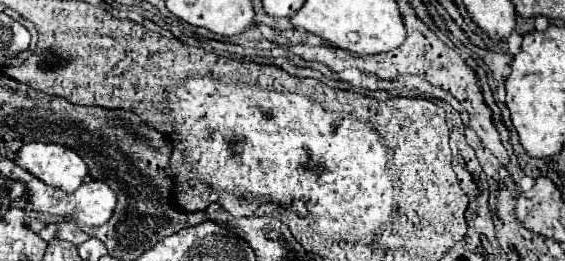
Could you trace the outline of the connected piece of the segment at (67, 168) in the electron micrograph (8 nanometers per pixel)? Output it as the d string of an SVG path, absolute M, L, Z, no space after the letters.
M29 142L17 154L17 164L49 186L77 190L89 174L85 160L71 148L53 142Z

